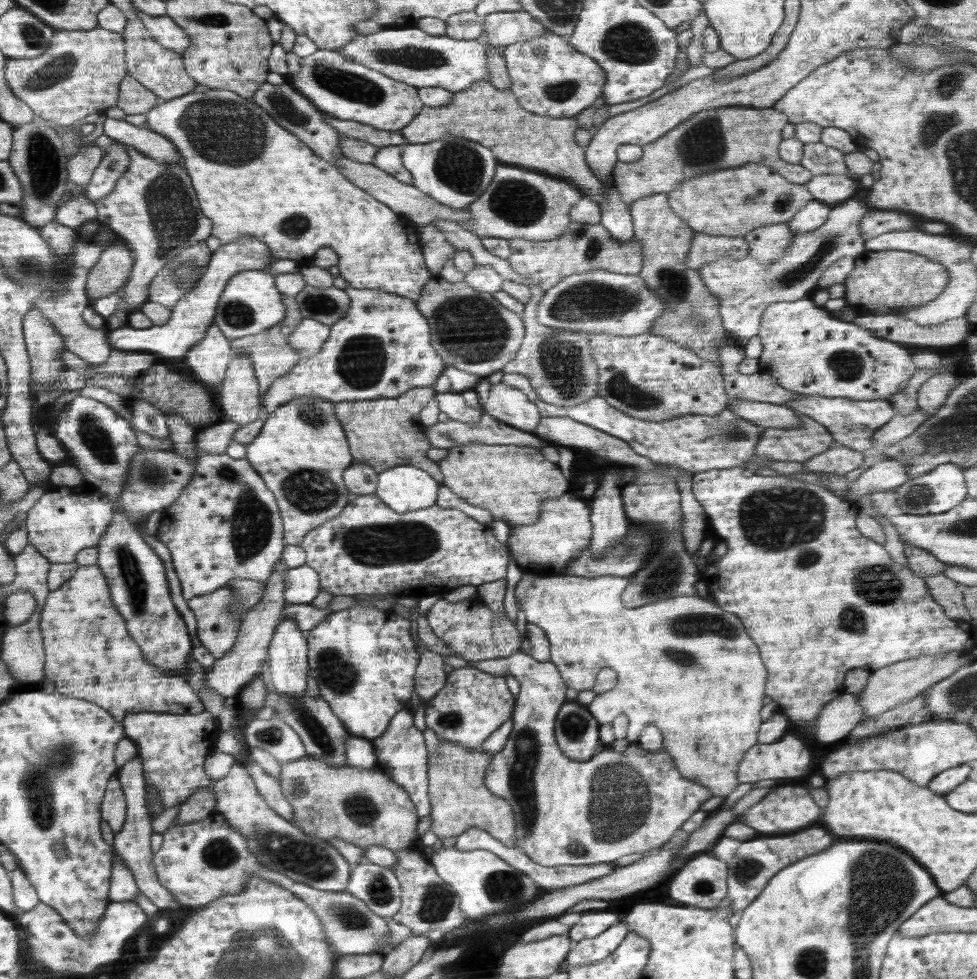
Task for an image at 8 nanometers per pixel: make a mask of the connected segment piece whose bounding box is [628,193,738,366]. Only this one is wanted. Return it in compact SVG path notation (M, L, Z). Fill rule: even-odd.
M658 193L641 198L628 210L634 237L640 243L643 257L639 276L646 282L648 290L654 292L666 306L662 315L651 325L651 334L680 344L682 348L692 350L696 356L720 366L722 361L718 350L722 348L722 343L728 346L737 344L738 341L722 325L718 313L720 299L704 285L701 274L685 264L695 232L672 211L666 194Z

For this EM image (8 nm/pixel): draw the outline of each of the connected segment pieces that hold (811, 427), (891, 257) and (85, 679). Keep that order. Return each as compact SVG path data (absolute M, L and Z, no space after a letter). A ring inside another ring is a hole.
M792 409L792 412L802 423L790 428L765 429L754 447L754 454L776 461L803 463L835 445L833 436L824 425L796 409Z
M865 250L855 258L855 266L843 283L846 287L843 297L848 308L856 312L856 316L918 308L938 298L949 282L945 267L940 262L928 260L926 256L920 256L916 252Z
M97 564L78 565L68 581L48 593L40 613L40 630L45 648L45 678L54 682L57 694L96 704L112 714L114 720L122 722L134 712L190 715L205 711L204 704L188 682L170 677L167 671L146 662L142 650L129 636L125 618L114 608L106 578Z

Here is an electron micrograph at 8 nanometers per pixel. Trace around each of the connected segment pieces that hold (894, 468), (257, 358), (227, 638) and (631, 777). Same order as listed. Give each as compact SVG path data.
M896 460L878 461L848 485L848 500L857 502L868 492L896 489L908 480L908 466Z
M282 295L282 304L286 308L284 319L275 326L260 332L258 335L244 336L238 339L230 340L230 346L235 353L246 353L252 359L254 373L260 389L259 400L264 399L264 392L270 387L276 378L288 373L300 360L300 356L292 346L288 345L288 336L294 331L294 328L302 321L297 301L292 295Z
M224 586L214 592L194 596L187 603L194 613L200 642L216 660L222 658L236 643L240 630L241 623L232 616L236 594L230 586Z
M522 650L498 659L467 661L470 667L490 675L512 674L520 686L511 717L511 734L504 749L492 755L484 773L484 786L494 796L502 796L510 804L516 821L516 846L530 860L547 867L564 867L609 863L624 855L656 851L692 814L700 810L704 801L712 797L708 788L694 780L687 780L678 772L670 754L662 750L646 751L637 742L621 754L614 752L610 746L603 746L602 751L592 755L590 760L576 761L564 756L557 746L554 728L558 712L567 702L567 687L553 662L538 662Z

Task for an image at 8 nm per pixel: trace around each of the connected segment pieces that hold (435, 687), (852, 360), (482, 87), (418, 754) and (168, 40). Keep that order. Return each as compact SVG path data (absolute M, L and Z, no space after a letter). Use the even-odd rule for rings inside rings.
M428 650L420 656L413 680L421 700L432 699L442 690L447 680L444 666L439 653Z
M810 297L768 305L757 337L762 343L760 372L774 376L780 386L807 396L887 400L918 370L908 348L842 320L837 313L816 306Z
M482 80L472 83L464 91L455 92L450 103L437 107L423 105L416 118L399 131L410 144L426 144L452 136L472 140L490 148L499 163L514 164L568 180L600 208L608 187L592 175L586 164L586 147L574 140L580 127L576 117L551 118L528 112L518 104L511 91L498 90L489 81Z
M410 709L398 712L386 726L385 732L376 739L370 740L376 752L377 769L390 773L392 781L402 785L410 795L410 800L417 809L419 818L425 818L431 814L427 777L428 753L422 732L414 726L414 718Z
M134 6L134 9L138 12L140 20L144 22L146 28L153 35L154 40L157 40L164 48L174 50L181 55L188 50L188 44L190 44L188 33L178 27L168 15L148 16L148 14L140 12L136 6Z

